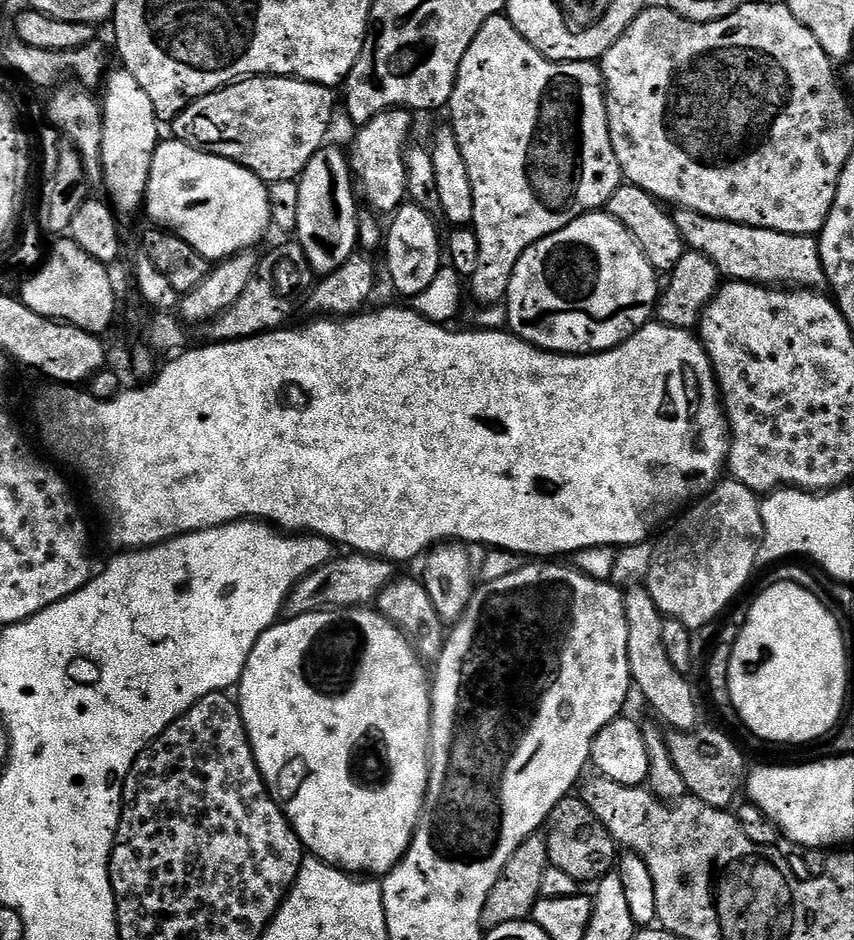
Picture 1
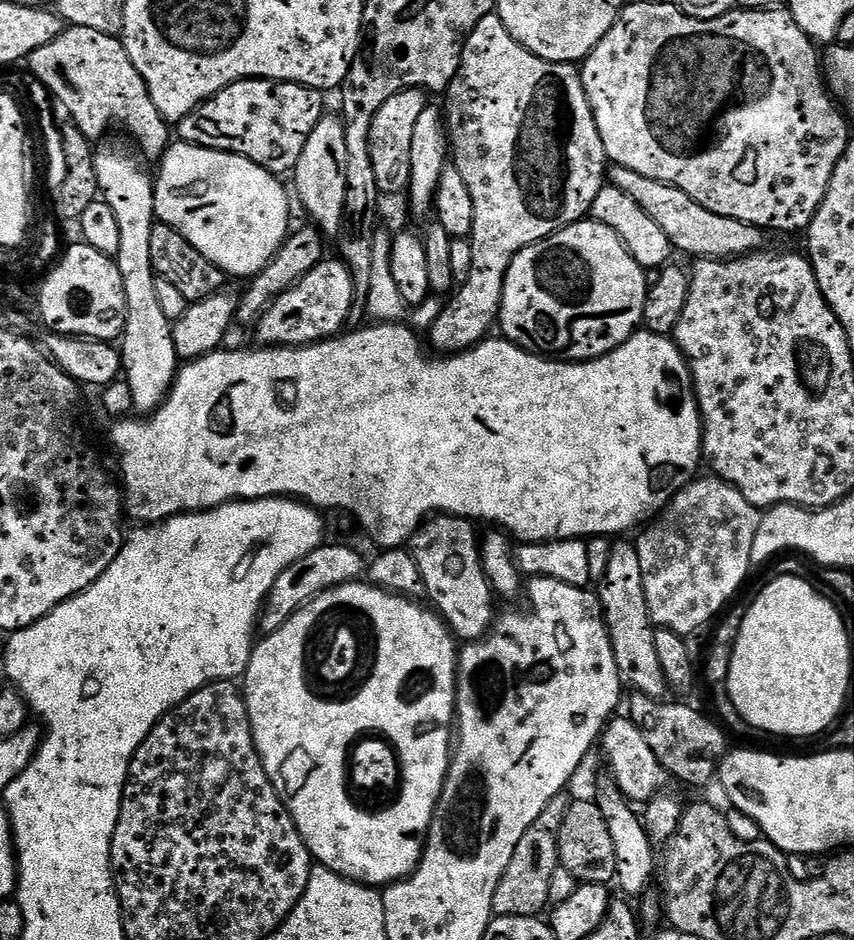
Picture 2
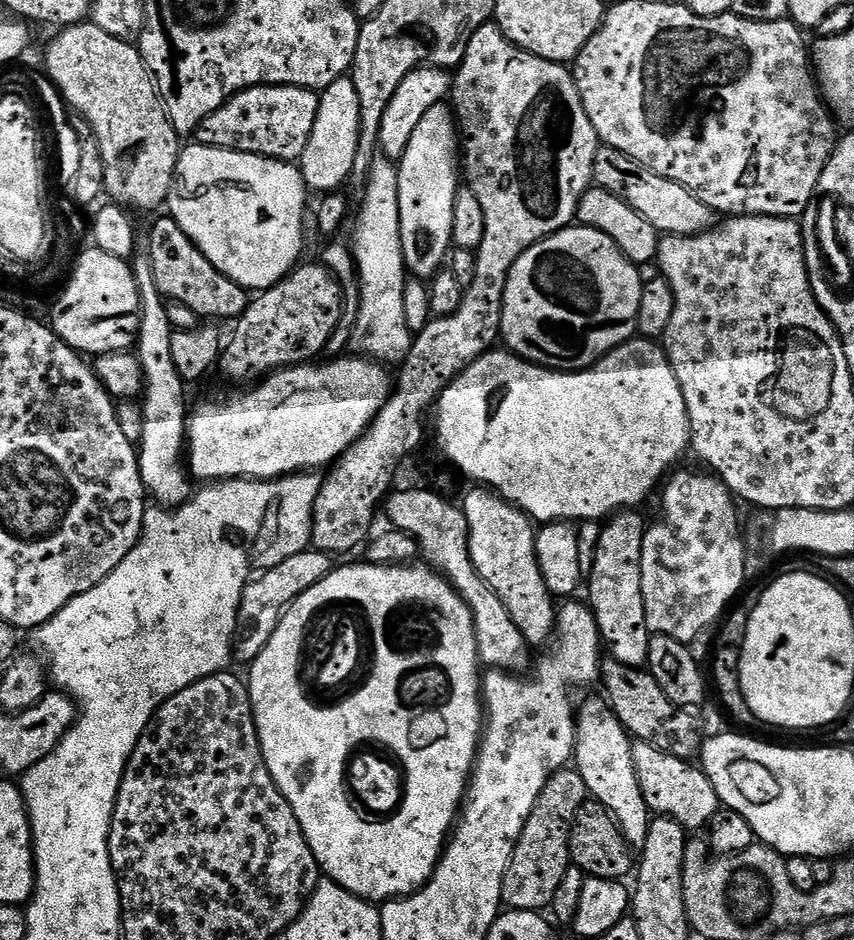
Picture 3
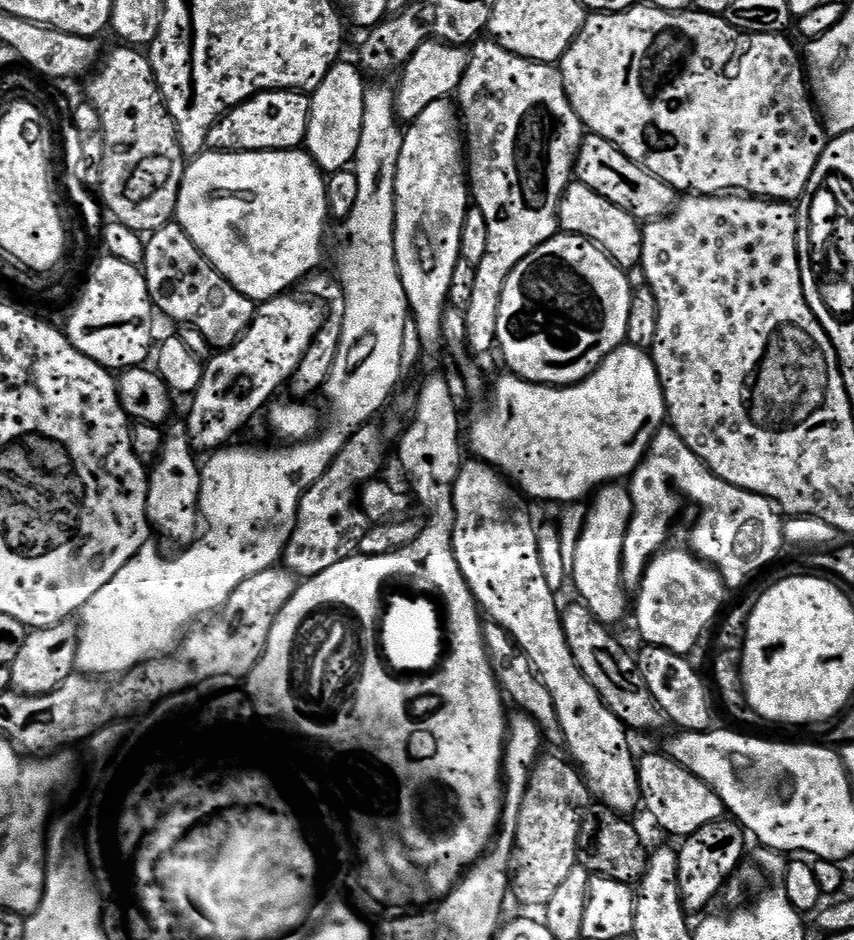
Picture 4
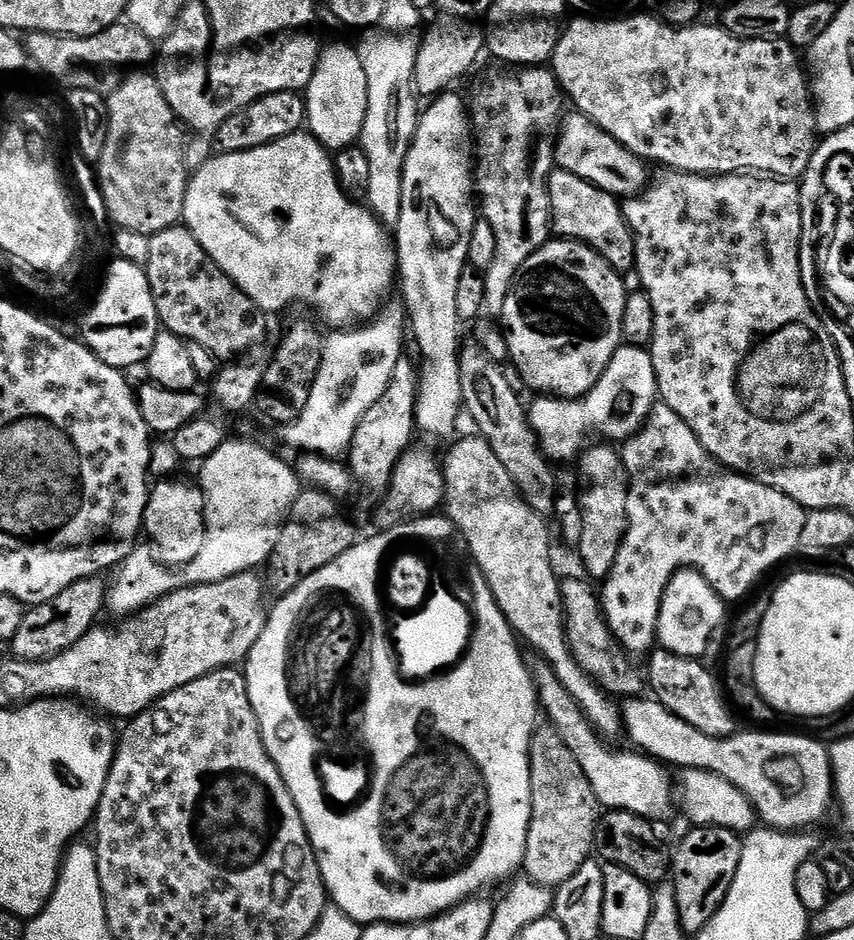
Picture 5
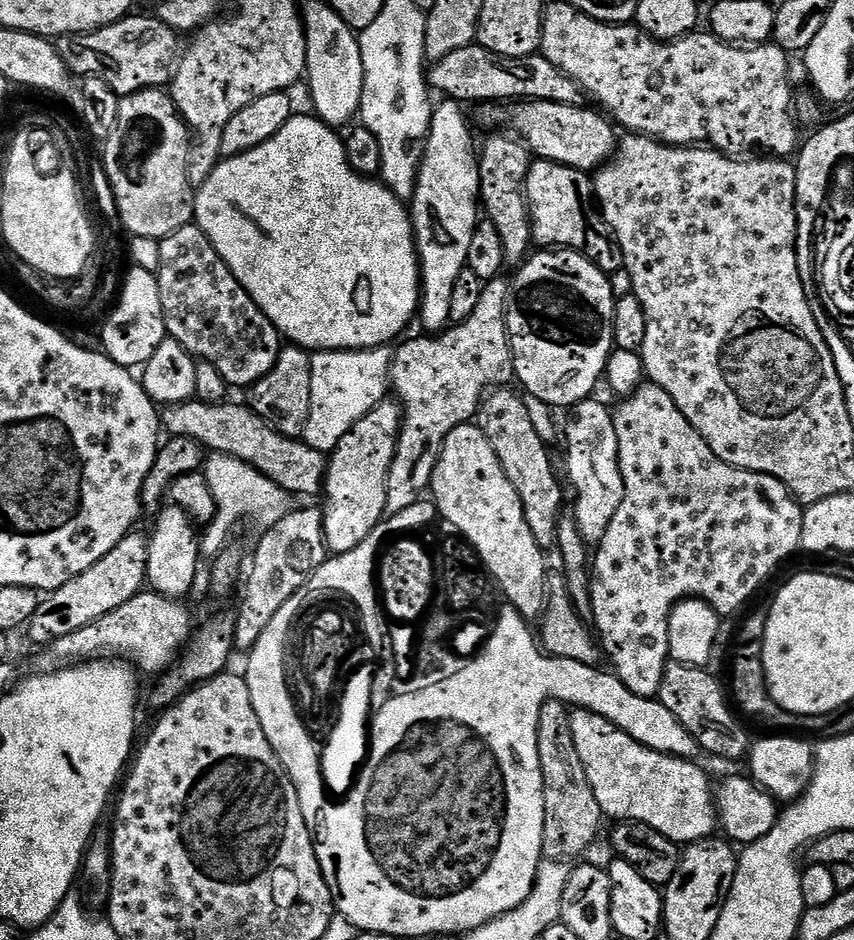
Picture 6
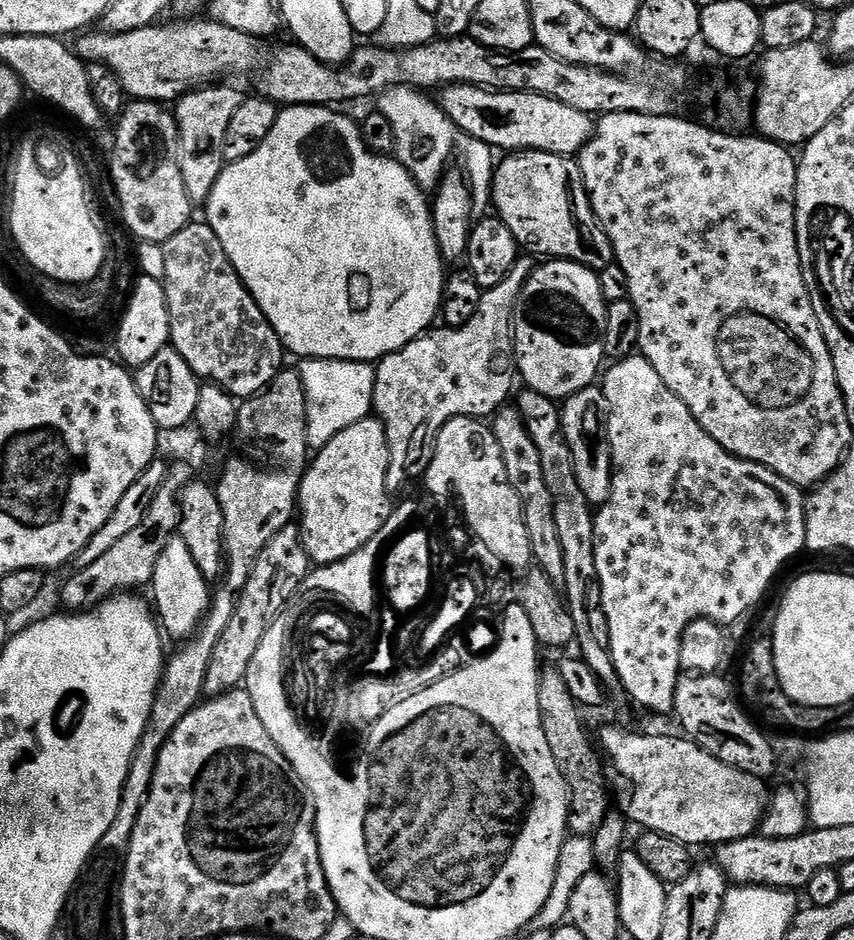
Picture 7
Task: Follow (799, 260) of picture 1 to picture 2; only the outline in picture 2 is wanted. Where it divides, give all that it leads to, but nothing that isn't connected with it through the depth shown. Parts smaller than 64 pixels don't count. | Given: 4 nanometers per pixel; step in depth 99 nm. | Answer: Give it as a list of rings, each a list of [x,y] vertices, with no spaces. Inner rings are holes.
[[[612,164],[606,173],[607,183],[618,186],[622,194],[630,194],[654,222],[658,222],[658,227],[666,233],[666,238],[670,238],[673,249],[677,253],[685,252],[688,256],[709,256],[712,262],[720,262],[723,256],[728,258],[744,258],[763,242],[765,233],[761,229],[753,228],[746,222],[738,222],[734,218],[726,218],[722,214],[714,214],[706,210],[706,206],[698,206],[690,194],[682,194],[669,184],[658,182],[654,178],[645,178],[642,174],[635,173],[634,170],[626,170],[626,166]]]

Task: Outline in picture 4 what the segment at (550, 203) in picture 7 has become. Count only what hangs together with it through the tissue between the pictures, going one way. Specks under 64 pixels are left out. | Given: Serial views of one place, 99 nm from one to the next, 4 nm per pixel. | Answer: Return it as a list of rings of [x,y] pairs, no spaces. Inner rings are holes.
[[[579,182],[568,185],[566,194],[560,203],[560,227],[567,235],[581,236],[599,244],[601,250],[622,269],[640,264],[644,242],[644,230],[641,221],[635,220],[622,206],[602,198],[590,186]]]

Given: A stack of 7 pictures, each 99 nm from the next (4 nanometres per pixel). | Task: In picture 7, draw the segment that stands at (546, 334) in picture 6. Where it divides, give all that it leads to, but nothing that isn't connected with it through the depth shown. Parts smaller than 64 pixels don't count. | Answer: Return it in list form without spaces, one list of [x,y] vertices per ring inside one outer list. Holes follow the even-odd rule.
[[[549,259],[532,272],[532,277],[522,286],[516,299],[512,315],[512,335],[516,349],[516,367],[521,381],[525,380],[531,391],[563,402],[578,390],[589,387],[592,380],[601,375],[600,363],[605,363],[604,331],[606,310],[609,303],[604,300],[600,277],[585,264],[573,260]]]

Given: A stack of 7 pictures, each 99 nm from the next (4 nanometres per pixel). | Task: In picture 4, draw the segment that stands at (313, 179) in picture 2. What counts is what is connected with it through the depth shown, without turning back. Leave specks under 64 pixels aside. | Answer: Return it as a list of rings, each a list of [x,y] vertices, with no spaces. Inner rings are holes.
[[[337,62],[310,96],[312,109],[306,151],[325,174],[349,167],[355,161],[358,142],[362,138],[365,77],[355,63],[352,63],[353,65],[344,63]]]

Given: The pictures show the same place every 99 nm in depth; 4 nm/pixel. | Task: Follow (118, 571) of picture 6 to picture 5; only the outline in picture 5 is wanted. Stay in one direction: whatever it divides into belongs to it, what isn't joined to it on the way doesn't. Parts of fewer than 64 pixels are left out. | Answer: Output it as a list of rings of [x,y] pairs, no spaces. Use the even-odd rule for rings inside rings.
[[[100,576],[79,580],[48,604],[29,607],[10,642],[11,655],[17,660],[48,660],[72,648],[99,621],[100,611],[105,611],[109,585],[102,581]]]

